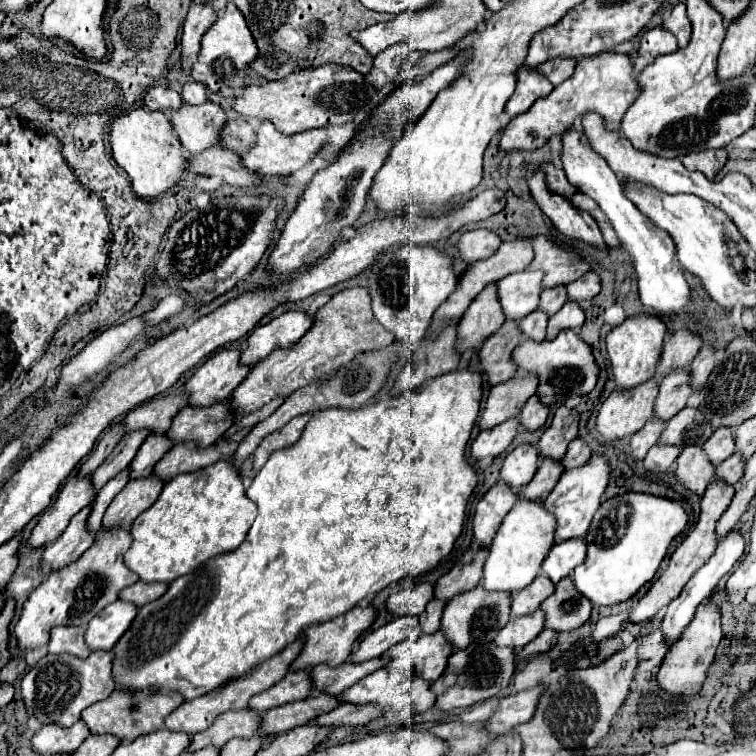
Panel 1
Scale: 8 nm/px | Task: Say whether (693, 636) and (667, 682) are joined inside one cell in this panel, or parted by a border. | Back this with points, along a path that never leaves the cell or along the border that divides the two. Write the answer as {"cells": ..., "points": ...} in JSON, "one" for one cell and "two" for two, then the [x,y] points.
{"cells":"one","points":[[683,673]]}

